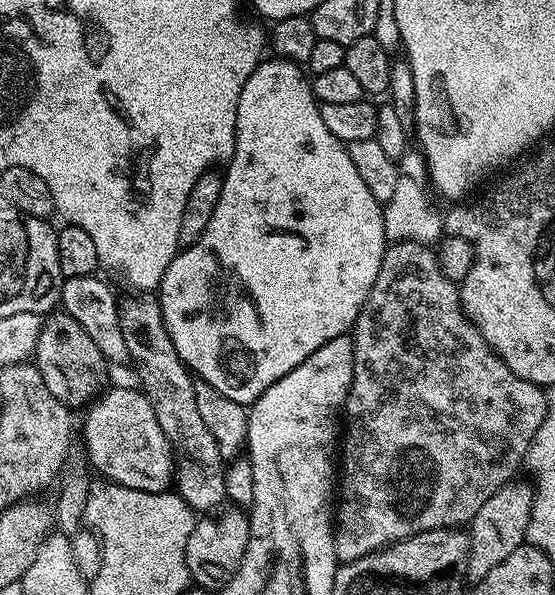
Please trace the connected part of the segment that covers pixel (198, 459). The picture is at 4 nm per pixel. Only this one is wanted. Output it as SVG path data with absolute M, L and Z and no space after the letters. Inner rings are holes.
M135 294L118 309L121 338L125 338L127 357L134 366L140 391L149 398L149 404L157 417L158 425L169 438L174 454L176 493L192 511L209 514L220 509L226 501L224 490L225 459L209 429L203 425L195 399L195 383L181 362L169 332L165 326L163 311L158 299L151 294ZM223 503L223 505L221 505Z

